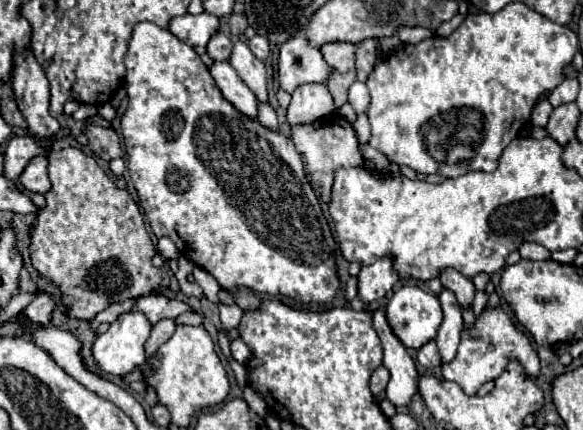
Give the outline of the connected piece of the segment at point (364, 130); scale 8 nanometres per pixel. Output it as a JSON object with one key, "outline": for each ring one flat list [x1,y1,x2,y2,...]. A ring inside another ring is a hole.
{"outline":[[366,114,357,116,353,124,360,145,368,143,371,136,371,128]]}

